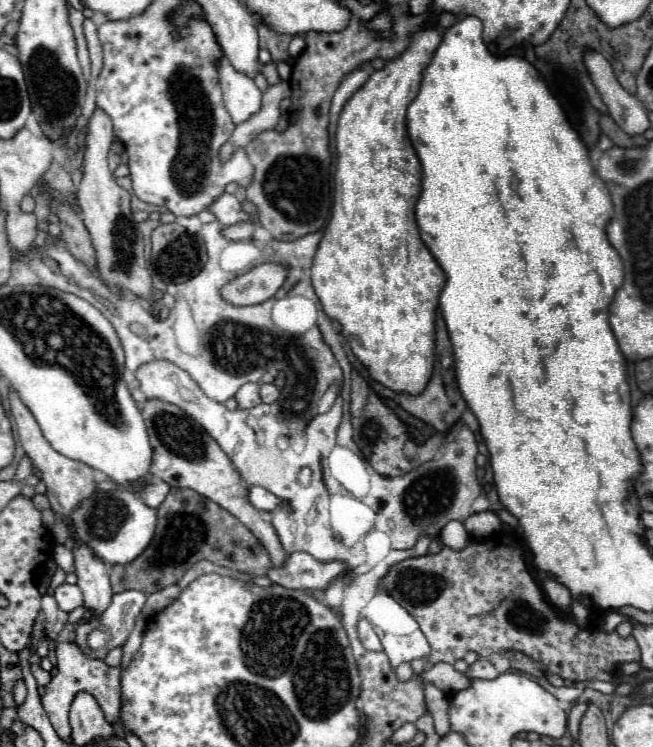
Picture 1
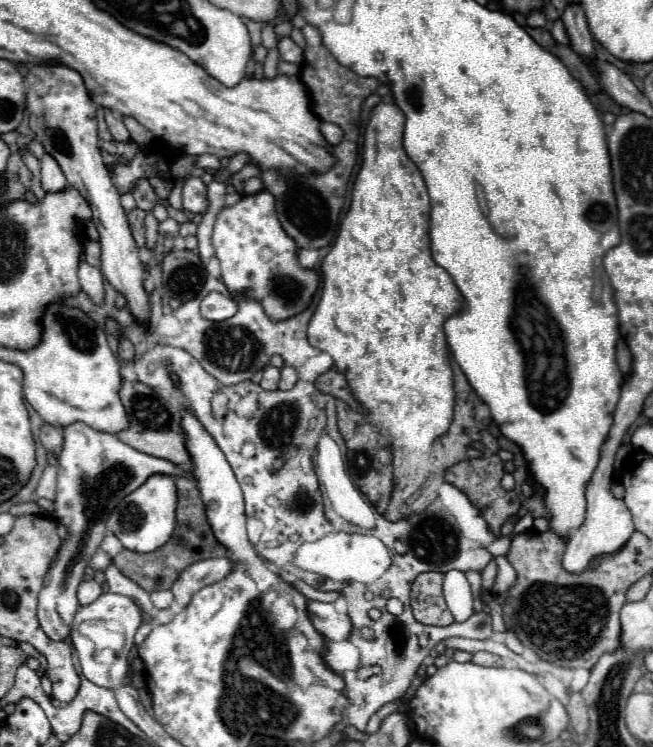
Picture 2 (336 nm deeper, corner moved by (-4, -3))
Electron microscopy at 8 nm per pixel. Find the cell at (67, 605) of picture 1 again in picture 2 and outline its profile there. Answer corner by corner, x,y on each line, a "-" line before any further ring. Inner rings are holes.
88,579
88,581
84,581
84,583
78,587
78,599
80,599
80,605
92,603
92,601
96,601
100,595
102,595
102,585
96,583
94,579

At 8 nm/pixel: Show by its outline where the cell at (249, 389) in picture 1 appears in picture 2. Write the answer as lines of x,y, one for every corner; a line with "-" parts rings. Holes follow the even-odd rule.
268,365
264,369
264,377
260,381
260,387
262,389
278,389
278,381
280,381
280,369

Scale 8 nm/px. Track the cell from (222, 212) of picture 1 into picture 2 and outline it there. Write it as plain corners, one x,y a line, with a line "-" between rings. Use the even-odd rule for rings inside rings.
188,177
182,187
182,207
192,213
204,213
206,203
206,185
200,177

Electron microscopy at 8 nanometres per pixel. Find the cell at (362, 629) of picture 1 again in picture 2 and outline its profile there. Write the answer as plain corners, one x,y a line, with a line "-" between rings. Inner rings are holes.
308,601
308,617
316,631
328,639
348,639
352,631
352,623
348,615
342,615
334,609
332,603
320,603
320,601

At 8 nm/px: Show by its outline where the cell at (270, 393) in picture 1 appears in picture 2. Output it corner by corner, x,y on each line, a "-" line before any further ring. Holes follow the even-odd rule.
284,365
282,367
282,377
280,377
280,389
284,389
284,391
292,389
296,385
296,381
298,381
298,371
294,367

